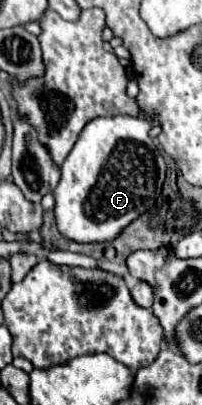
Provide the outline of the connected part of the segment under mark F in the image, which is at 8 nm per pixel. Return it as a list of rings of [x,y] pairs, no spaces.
[[[97,117],[85,125],[79,141],[71,149],[69,157],[61,165],[61,181],[53,191],[55,197],[55,221],[59,233],[75,243],[109,243],[117,239],[123,229],[139,215],[149,211],[161,193],[167,165],[157,151],[157,145],[149,137],[151,121],[145,117]]]

